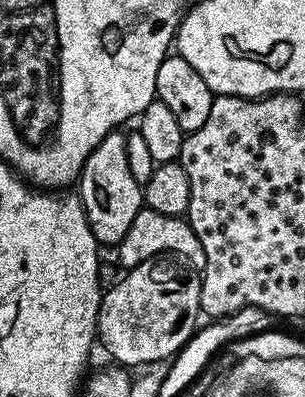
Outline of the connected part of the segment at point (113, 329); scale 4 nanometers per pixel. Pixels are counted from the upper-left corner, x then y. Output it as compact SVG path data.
M168 256L153 257L149 261L139 263L139 267L128 270L118 285L104 290L97 316L97 337L105 344L105 349L114 357L116 364L121 367L139 365L146 367L153 361L169 361L181 352L199 328L201 311L202 278L188 265Z

